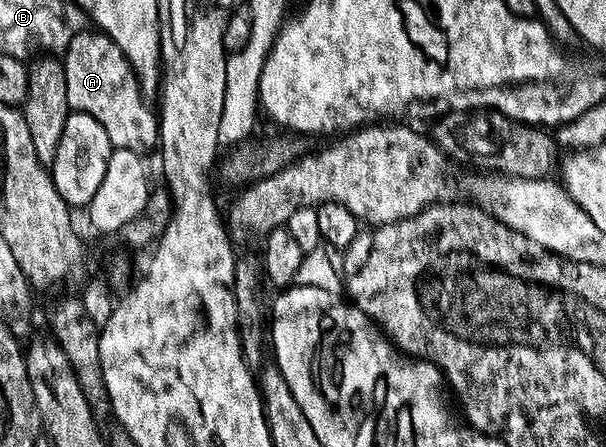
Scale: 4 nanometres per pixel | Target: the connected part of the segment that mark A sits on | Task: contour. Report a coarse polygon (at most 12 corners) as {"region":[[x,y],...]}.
{"region":[[97,30],[62,60],[71,109],[114,148],[159,147],[158,118],[128,58]]}

